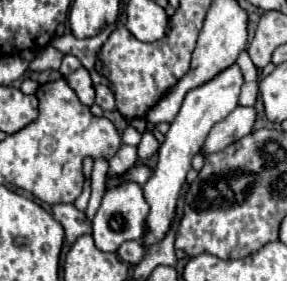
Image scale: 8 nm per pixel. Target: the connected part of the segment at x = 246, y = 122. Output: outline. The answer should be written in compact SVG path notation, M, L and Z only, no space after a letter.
M245 106L235 108L225 120L217 122L211 128L211 132L201 148L201 154L209 156L213 152L225 150L229 144L247 136L253 128L253 122L255 122L255 108L245 108Z

